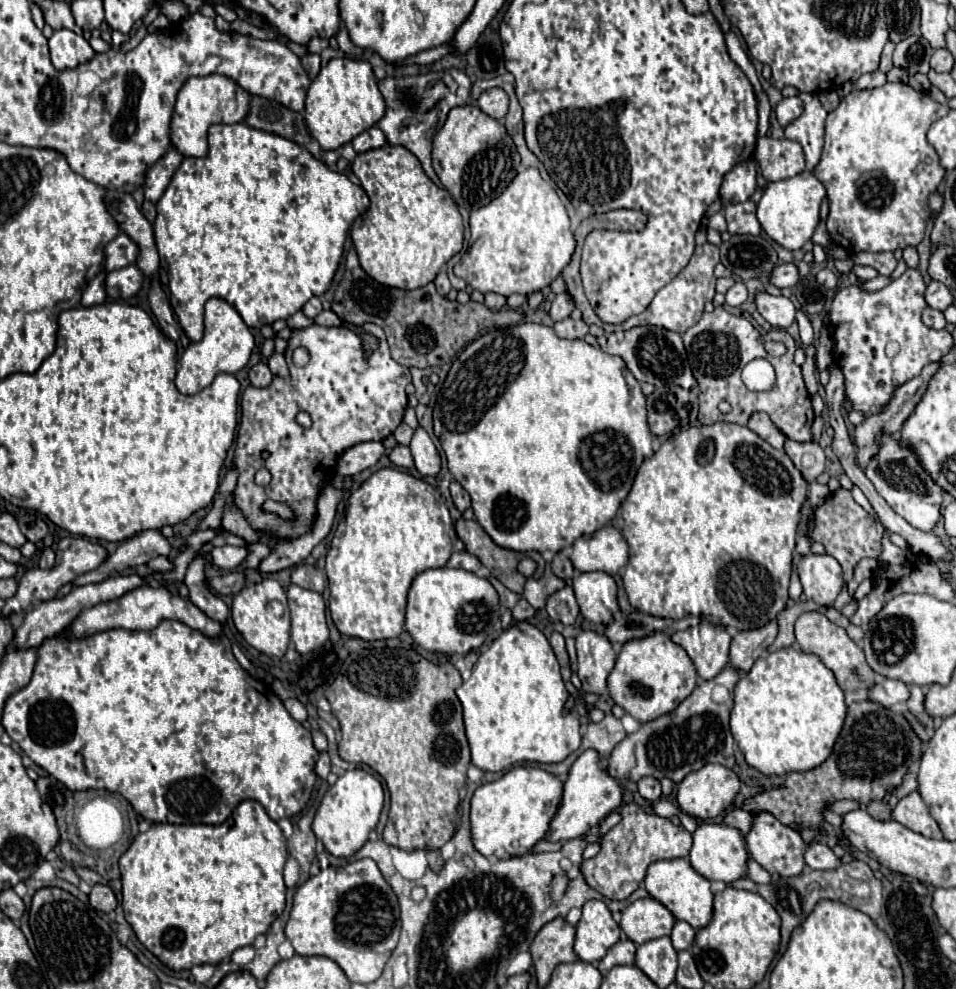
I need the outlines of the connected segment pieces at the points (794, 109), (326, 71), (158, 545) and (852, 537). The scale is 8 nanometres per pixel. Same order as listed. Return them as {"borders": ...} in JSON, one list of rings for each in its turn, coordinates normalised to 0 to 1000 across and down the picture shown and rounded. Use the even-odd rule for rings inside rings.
{"borders":[[[[833,97],[833,99],[820,99],[820,101],[812,107],[812,119],[814,119],[816,127],[826,125],[826,123],[833,121],[839,113],[841,113],[841,105],[839,105],[839,101],[837,101],[835,97]]],[[[349,59],[337,67],[335,75],[322,89],[318,121],[326,140],[331,140],[337,152],[354,152],[368,144],[379,131],[385,131],[402,117],[402,99],[395,91],[389,67],[381,61]]],[[[151,536],[134,546],[130,546],[121,558],[117,558],[100,576],[90,578],[77,586],[79,593],[105,588],[115,580],[128,578],[138,572],[155,570],[163,562],[176,562],[178,560],[178,548],[165,538],[165,536]]],[[[879,493],[872,499],[868,499],[864,504],[864,508],[854,516],[851,524],[854,524],[854,532],[849,536],[849,544],[854,548],[860,548],[862,554],[864,554],[864,560],[872,562],[879,568],[881,576],[883,576],[883,595],[877,601],[874,609],[870,611],[874,617],[881,617],[891,607],[891,603],[887,601],[887,593],[885,590],[891,586],[893,572],[895,572],[895,568],[900,564],[912,564],[912,552],[921,550],[921,542],[923,542],[925,532],[921,528],[912,526],[912,522],[902,512],[897,512],[893,508],[891,499],[887,495],[883,495],[883,493]]]]}

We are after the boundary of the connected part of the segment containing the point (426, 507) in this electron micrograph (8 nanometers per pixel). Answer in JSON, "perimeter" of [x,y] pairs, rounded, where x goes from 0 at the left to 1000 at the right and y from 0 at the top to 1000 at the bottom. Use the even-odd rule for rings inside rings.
{"perimeter":[[[414,472],[393,475],[372,497],[366,499],[362,522],[356,526],[341,562],[341,580],[345,590],[343,615],[356,641],[379,647],[414,645],[423,633],[425,601],[431,586],[448,574],[467,572],[471,560],[473,548],[460,526],[454,493]]]}

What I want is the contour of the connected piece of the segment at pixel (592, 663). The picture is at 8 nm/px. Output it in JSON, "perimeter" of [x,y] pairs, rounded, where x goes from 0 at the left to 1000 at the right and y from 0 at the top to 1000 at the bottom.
{"perimeter":[[[613,637],[603,643],[603,659],[605,684],[609,688],[611,700],[619,700],[626,704],[632,702],[636,681],[644,669],[640,651],[630,641]]]}

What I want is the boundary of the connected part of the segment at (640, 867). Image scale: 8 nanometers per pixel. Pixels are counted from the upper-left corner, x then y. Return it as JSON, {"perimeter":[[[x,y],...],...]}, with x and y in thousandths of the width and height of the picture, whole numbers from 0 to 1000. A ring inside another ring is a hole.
{"perimeter":[[[667,813],[651,815],[649,825],[651,829],[630,845],[628,861],[607,876],[613,894],[638,910],[655,910],[667,900],[682,872],[720,866],[724,857],[724,845],[715,835],[705,835],[699,827],[678,823]]]}

